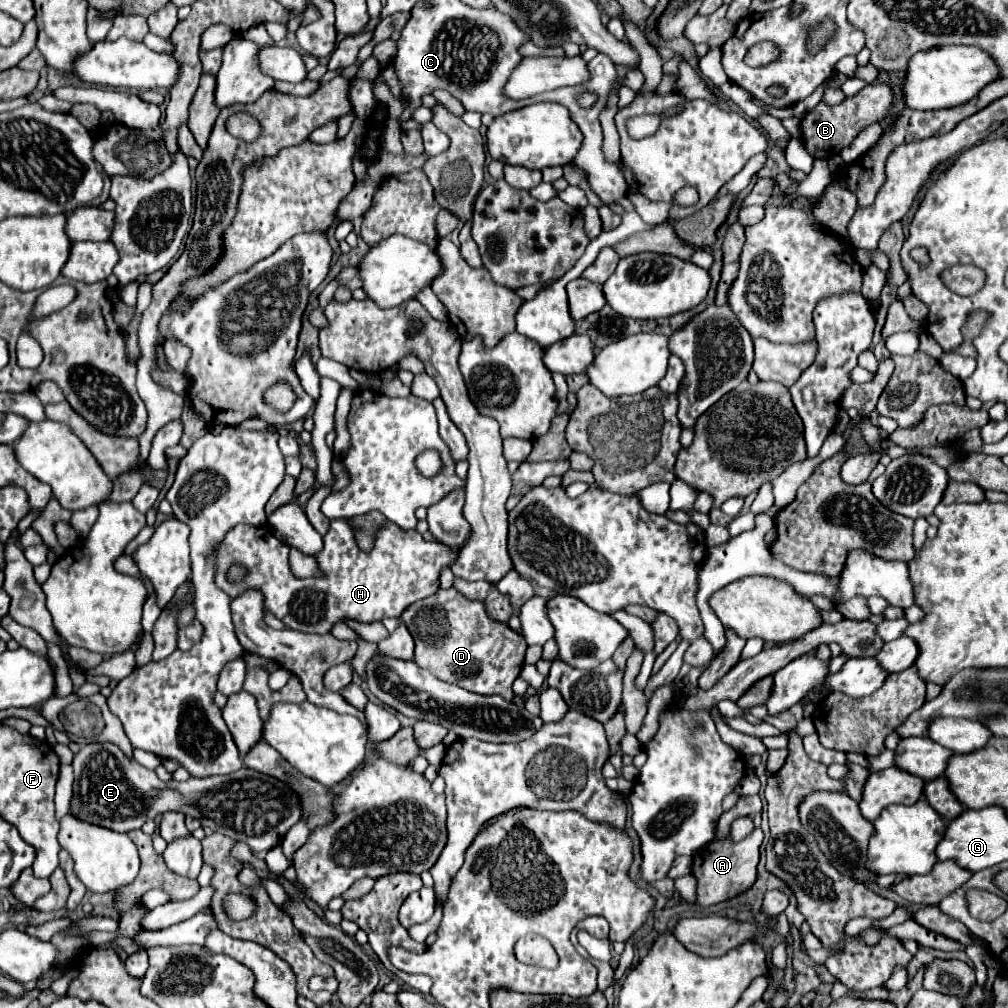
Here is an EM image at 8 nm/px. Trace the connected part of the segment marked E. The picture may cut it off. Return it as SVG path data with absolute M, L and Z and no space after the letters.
M87 744L75 754L71 766L75 770L71 814L87 824L113 832L127 834L163 812L177 810L195 816L203 828L247 842L251 852L259 854L281 844L285 832L303 818L303 806L297 792L281 780L249 768L241 768L227 776L161 782L153 770L129 760L115 744Z

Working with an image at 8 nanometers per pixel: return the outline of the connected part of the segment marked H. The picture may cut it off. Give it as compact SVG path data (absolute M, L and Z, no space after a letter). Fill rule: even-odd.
M347 518L345 520L333 520L333 524L329 526L329 532L323 536L323 548L315 556L317 566L321 568L323 576L319 576L319 578L295 578L291 568L289 568L289 562L287 562L287 544L277 540L267 526L255 528L255 526L239 524L225 536L225 540L221 542L221 546L217 550L215 582L231 598L239 596L245 588L257 588L265 596L265 608L271 610L283 622L295 622L295 630L301 630L305 634L331 634L331 630L337 622L345 622L345 620L381 622L383 618L401 616L401 612L409 604L413 604L421 598L427 598L427 596L431 596L433 592L439 590L441 566L453 564L455 556L459 554L459 548L449 548L449 546L437 544L437 542L425 542L423 536L417 530L403 532L403 528L397 528L397 524L393 524L389 520L383 522L377 528L375 546L369 552L365 552L357 546L355 534L357 534L357 530L349 524ZM233 562L241 562L241 564L247 566L245 580L231 582L229 578L225 578L225 564L233 566Z

